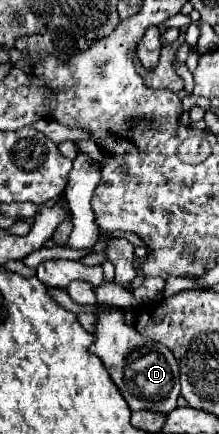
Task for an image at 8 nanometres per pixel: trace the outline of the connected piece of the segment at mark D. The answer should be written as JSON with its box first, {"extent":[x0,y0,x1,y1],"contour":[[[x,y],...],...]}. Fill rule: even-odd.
{"extent":[90,306,180,414],"contour":[[[100,306],[96,308],[96,318],[96,342],[90,346],[90,352],[102,360],[128,406],[132,410],[152,410],[160,414],[172,412],[180,396],[180,372],[174,354],[164,344],[144,338],[144,334],[140,334],[134,326],[126,324],[124,308]]]}

